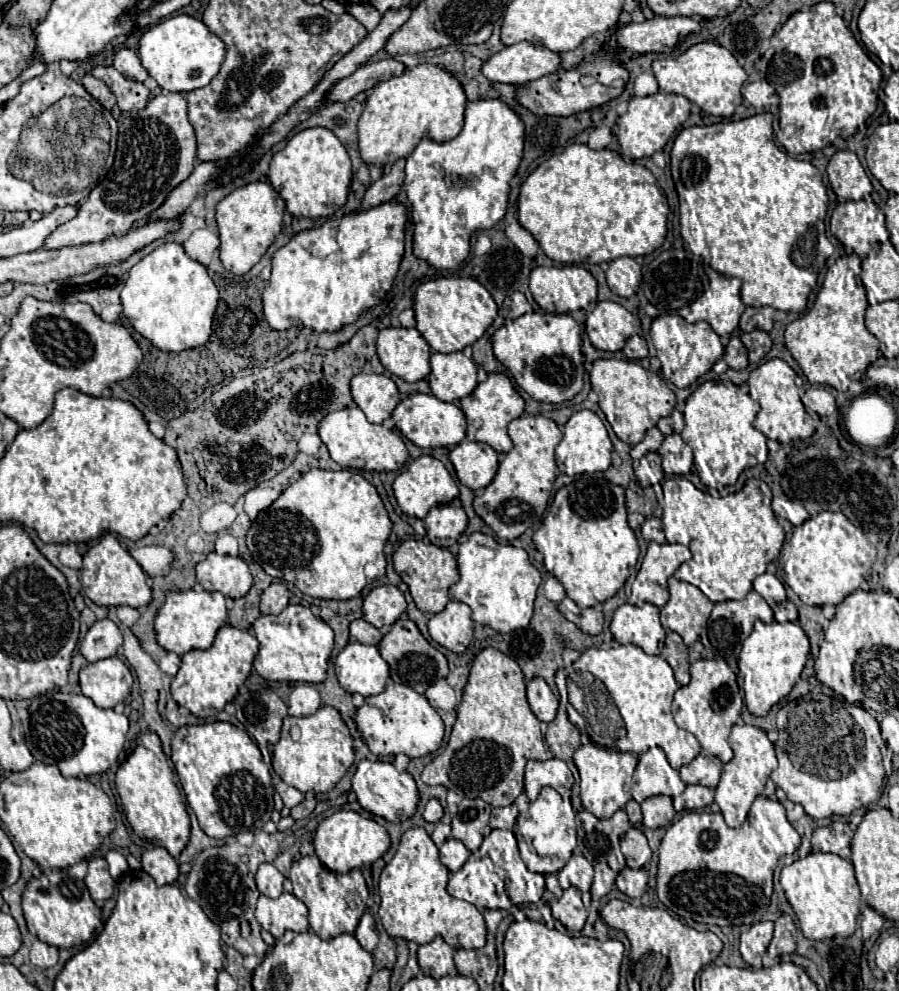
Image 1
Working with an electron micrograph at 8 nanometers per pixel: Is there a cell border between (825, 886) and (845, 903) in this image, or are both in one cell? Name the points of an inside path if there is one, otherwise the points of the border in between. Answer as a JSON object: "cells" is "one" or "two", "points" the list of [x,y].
{"cells":"one","points":[[829,897]]}

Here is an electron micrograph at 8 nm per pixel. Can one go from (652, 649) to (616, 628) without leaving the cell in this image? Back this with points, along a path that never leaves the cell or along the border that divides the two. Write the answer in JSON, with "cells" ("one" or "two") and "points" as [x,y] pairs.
{"cells":"one","points":[[644,643],[638,630]]}

